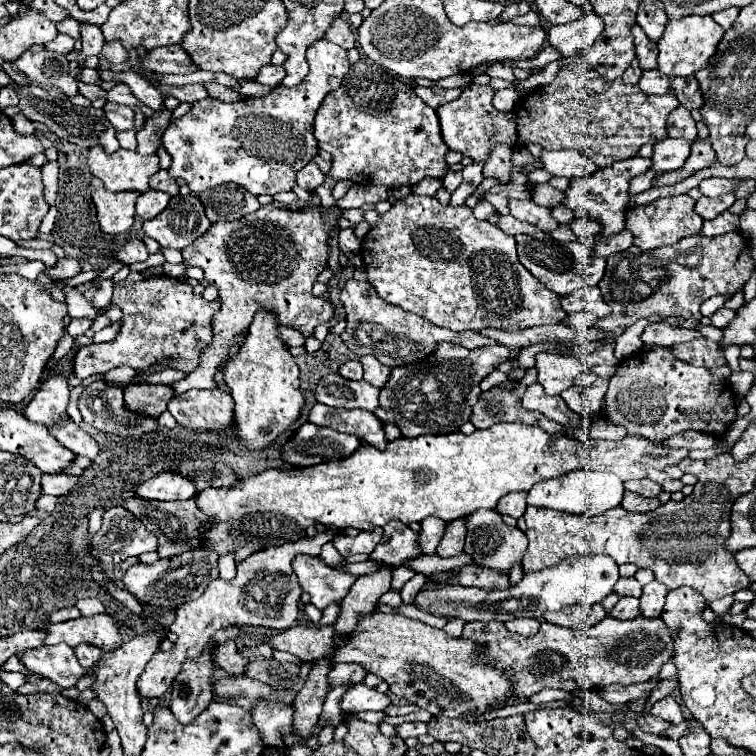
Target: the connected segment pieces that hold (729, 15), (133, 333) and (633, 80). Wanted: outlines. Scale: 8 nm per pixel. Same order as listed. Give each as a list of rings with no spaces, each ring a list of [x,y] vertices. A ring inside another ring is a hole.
[[[727,8],[727,10],[721,10],[721,12],[713,14],[713,20],[727,30],[727,28],[733,26],[733,22],[737,20],[737,16],[739,16],[739,10],[737,8]]]
[[[157,276],[139,282],[123,280],[115,284],[113,300],[115,306],[123,310],[123,326],[115,340],[91,346],[79,346],[73,358],[73,374],[77,378],[87,378],[93,372],[109,372],[111,368],[129,364],[135,370],[149,368],[163,358],[171,358],[171,368],[191,374],[199,366],[201,350],[211,342],[211,316],[219,310],[221,302],[207,302],[201,296],[193,294],[187,282]]]
[[[633,60],[631,66],[629,66],[629,68],[625,70],[625,74],[623,74],[623,82],[625,82],[625,84],[637,84],[639,78],[641,78],[641,68],[639,68],[639,62]]]

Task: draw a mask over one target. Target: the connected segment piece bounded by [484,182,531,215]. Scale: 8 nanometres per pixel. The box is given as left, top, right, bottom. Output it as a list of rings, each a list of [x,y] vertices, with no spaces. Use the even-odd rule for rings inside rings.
[[[529,182],[527,184],[507,184],[507,186],[493,186],[484,198],[491,202],[497,212],[501,215],[509,214],[508,202],[512,198],[531,198],[531,192],[529,192]]]

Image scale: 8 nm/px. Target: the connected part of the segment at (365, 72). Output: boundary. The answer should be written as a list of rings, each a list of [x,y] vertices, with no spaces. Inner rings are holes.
[[[359,60],[349,68],[345,74],[345,80],[341,82],[341,88],[329,92],[325,96],[323,104],[317,110],[315,126],[313,126],[315,140],[321,150],[329,152],[333,156],[331,170],[321,186],[315,189],[322,203],[326,203],[326,210],[335,206],[336,200],[331,195],[331,190],[339,180],[353,180],[357,184],[385,184],[389,188],[399,186],[413,186],[421,182],[423,178],[443,178],[447,172],[445,154],[449,148],[445,148],[445,142],[441,138],[439,120],[433,108],[429,108],[413,90],[413,86],[403,84],[397,80],[391,72],[381,70],[377,66],[367,64],[365,60]]]

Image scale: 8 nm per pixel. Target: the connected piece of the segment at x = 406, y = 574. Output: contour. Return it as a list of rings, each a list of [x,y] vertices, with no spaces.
[[[399,566],[399,568],[393,568],[393,580],[391,580],[391,590],[401,590],[401,586],[415,576],[415,570],[409,568],[409,566]]]

